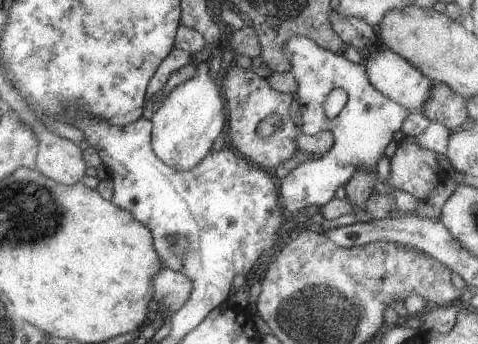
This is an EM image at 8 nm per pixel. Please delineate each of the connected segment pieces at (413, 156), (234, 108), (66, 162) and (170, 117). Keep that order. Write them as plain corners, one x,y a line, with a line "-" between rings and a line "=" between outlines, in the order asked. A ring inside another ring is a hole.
402,136
399,139
397,149
394,156
389,160
391,164
391,171
389,179
387,180
388,186
392,190
399,188
412,194
420,201
424,201
430,196
433,188
445,177
444,170
438,162
437,154
422,148
414,137
=
234,62
225,73
220,75
223,84
223,93
227,100
229,110
229,132
226,136
227,145
240,149
240,152
251,160
254,164
259,164
260,168
276,170
282,162
294,158
296,154
296,138
298,138
298,126
294,124
292,114
290,114
290,102
292,94
280,93
265,78
260,78
259,73
252,69
244,69
-
269,114
280,114
283,125
268,138
261,138
256,134
256,126
=
42,128
38,136
37,169
60,184
72,186
82,181
86,172
82,150
74,142
70,142
70,139
60,138
46,128
=
197,66
197,75
183,85
178,85
153,114
154,125
151,147
172,168
189,171
202,163
210,155
212,144
222,134
226,126
224,100
208,76
206,66

